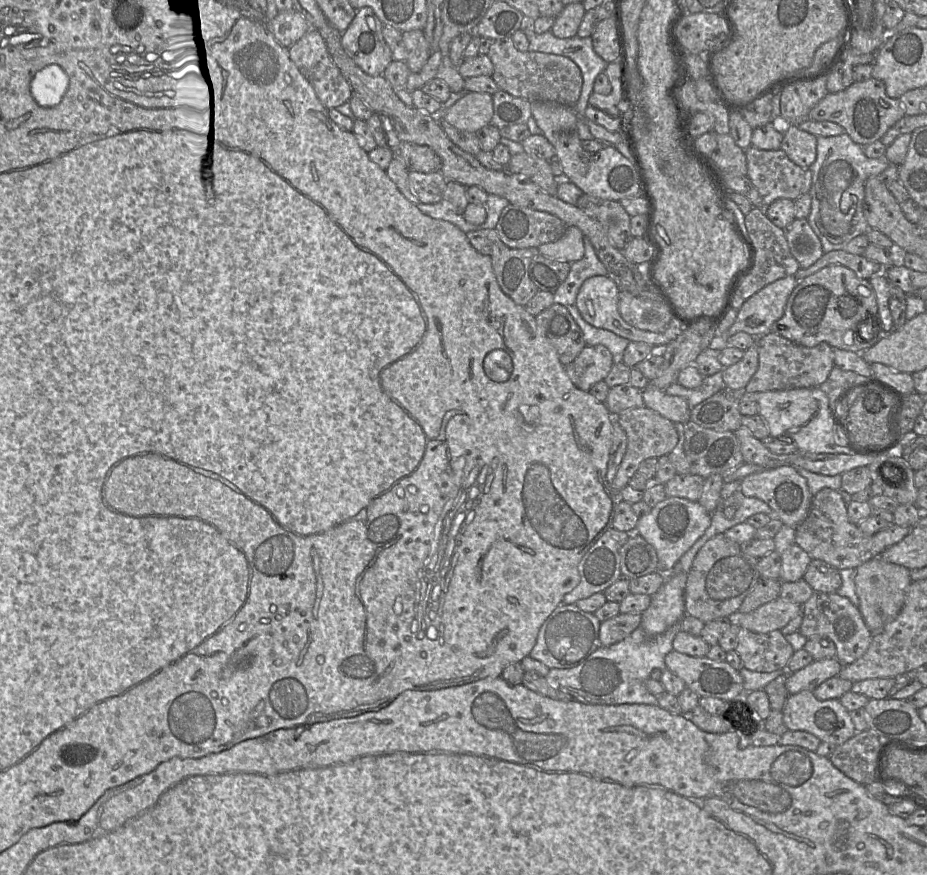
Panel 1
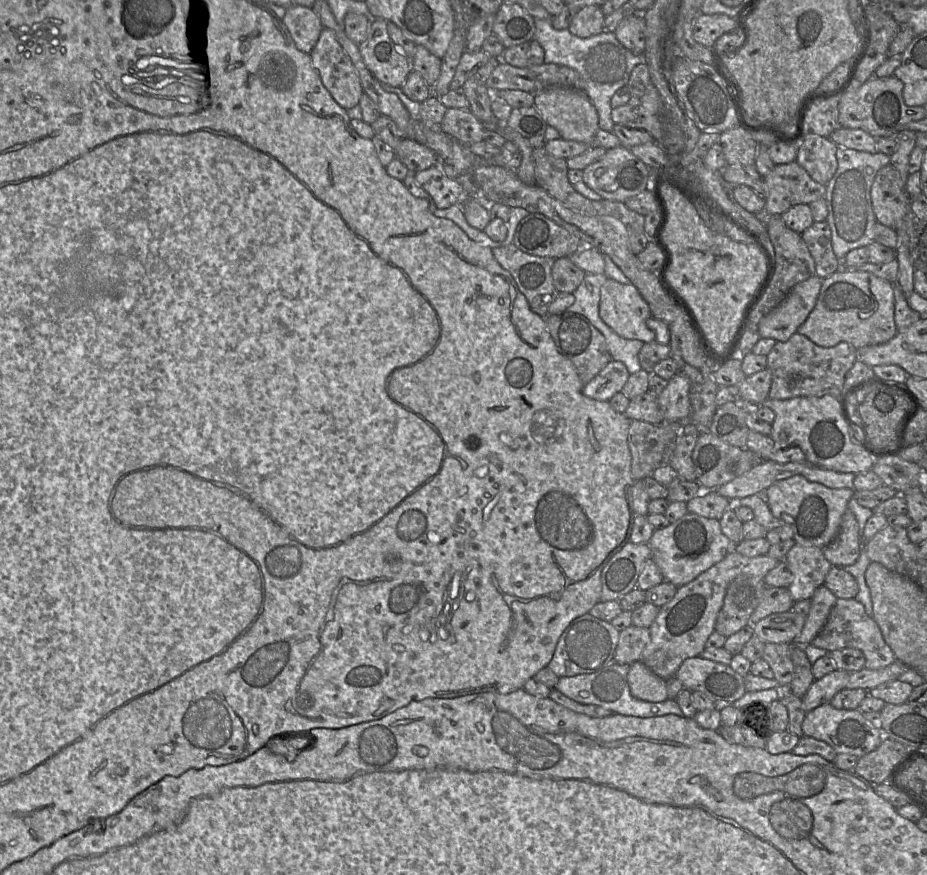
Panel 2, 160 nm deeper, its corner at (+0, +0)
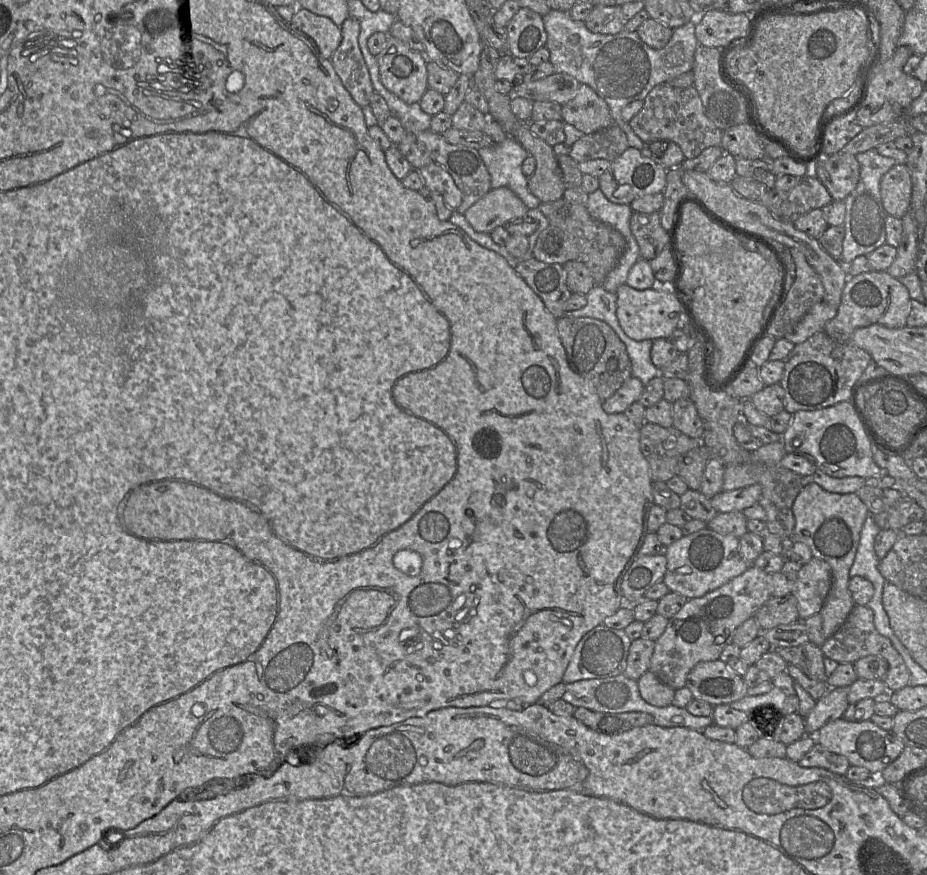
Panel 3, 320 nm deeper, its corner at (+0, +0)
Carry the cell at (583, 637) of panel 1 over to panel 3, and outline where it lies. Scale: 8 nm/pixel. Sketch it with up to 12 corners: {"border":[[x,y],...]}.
{"border":[[598,625],[579,641],[565,684],[623,674],[632,640]]}

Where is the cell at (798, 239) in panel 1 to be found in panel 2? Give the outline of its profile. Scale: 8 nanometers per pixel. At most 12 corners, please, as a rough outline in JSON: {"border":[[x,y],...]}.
{"border":[[826,221],[801,233],[825,279],[842,267]]}

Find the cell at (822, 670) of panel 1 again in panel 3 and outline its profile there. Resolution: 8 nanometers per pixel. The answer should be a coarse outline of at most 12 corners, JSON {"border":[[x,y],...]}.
{"border":[[830,688],[804,718],[814,736],[842,718],[847,688]]}

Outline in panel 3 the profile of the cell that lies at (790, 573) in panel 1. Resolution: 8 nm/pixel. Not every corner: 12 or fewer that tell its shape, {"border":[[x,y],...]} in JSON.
{"border":[[826,561],[802,565],[791,594],[800,621],[820,613],[831,585]]}

